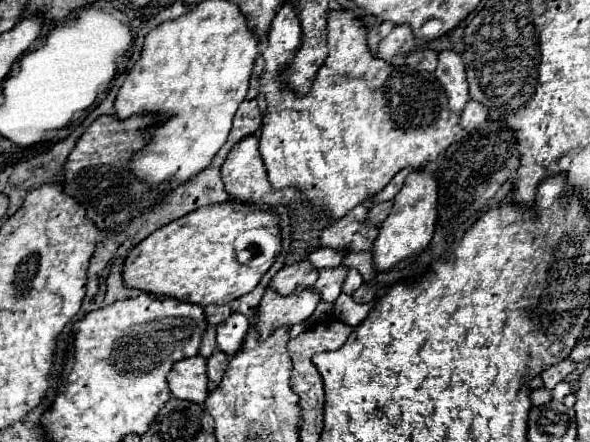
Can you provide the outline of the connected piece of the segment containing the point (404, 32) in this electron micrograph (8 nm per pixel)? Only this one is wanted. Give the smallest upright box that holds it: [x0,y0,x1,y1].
[376,26,416,62]

